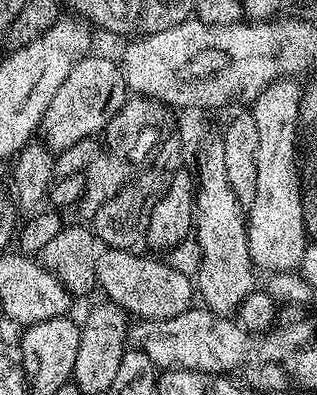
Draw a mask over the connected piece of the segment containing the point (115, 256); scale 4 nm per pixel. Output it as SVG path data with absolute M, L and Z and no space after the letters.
M104 248L99 253L97 263L97 275L95 280L98 288L108 302L119 305L132 318L141 321L164 321L181 315L187 309L192 308L196 300L197 289L191 281L179 269L158 261L158 256L138 257L138 252L130 249Z

